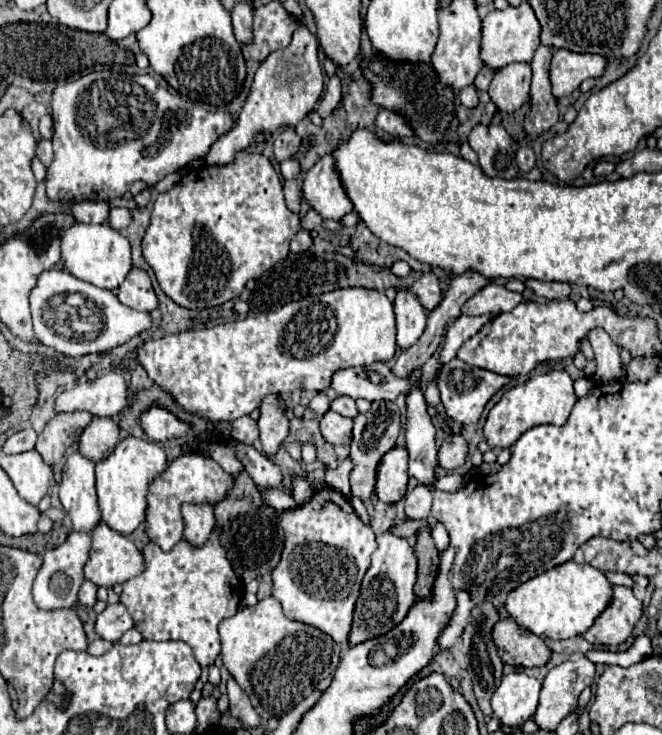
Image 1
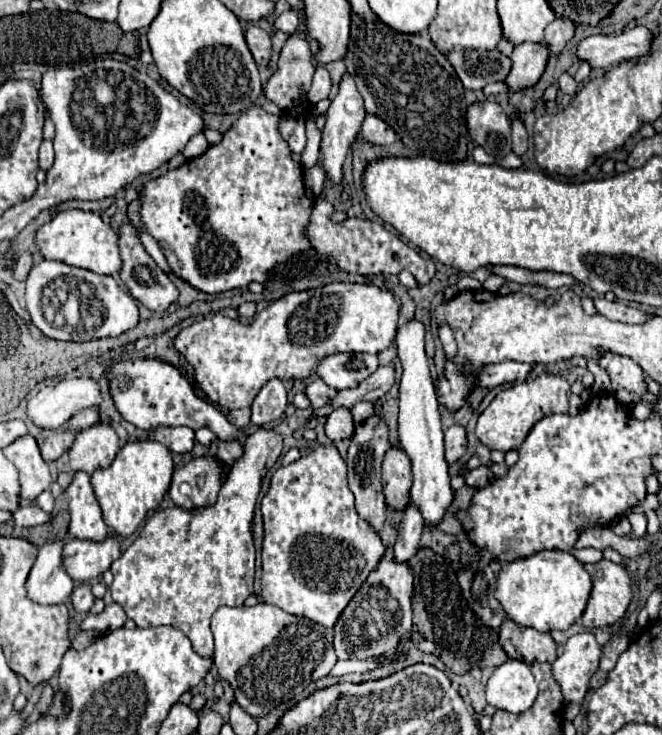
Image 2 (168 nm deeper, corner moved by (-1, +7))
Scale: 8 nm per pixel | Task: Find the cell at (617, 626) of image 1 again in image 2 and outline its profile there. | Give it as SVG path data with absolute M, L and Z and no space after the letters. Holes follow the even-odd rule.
M601 559L593 565L587 563L585 569L593 579L593 587L587 607L581 615L581 623L587 629L613 625L625 615L631 601L629 573L625 571L625 567L607 559Z

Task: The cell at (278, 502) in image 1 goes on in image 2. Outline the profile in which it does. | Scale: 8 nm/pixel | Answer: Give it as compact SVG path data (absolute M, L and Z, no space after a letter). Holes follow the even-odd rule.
M257 429L243 443L243 455L231 465L223 487L219 491L219 499L213 505L201 509L159 509L155 511L143 525L141 533L135 541L123 551L123 555L113 561L111 573L113 583L109 587L115 603L119 603L127 617L137 623L137 627L157 627L171 625L181 629L195 653L203 657L213 655L213 633L209 627L211 615L221 607L241 607L243 601L253 593L253 577L255 577L255 547L253 547L253 511L257 503L257 495L261 489L261 479L275 465L277 457L283 451L283 439L271 429Z

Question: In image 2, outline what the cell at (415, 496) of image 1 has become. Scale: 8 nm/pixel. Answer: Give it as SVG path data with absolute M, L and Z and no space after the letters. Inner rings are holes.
M409 505L399 525L399 535L395 541L395 561L407 563L417 553L421 533L423 533L423 517L413 505Z

